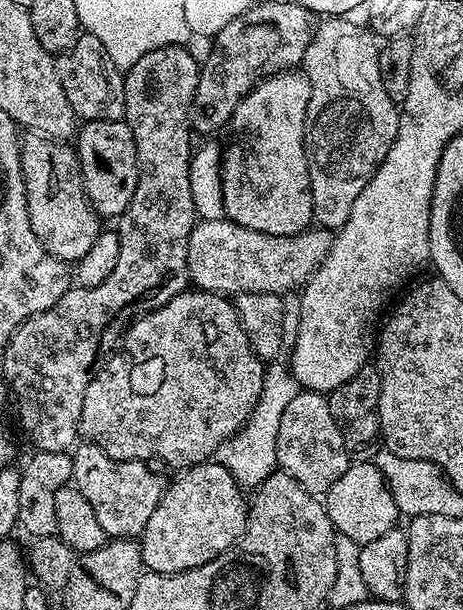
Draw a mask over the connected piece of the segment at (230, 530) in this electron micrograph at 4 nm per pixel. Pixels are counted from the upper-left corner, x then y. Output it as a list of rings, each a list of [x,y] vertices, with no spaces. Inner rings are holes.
[[[213,460],[199,462],[196,466],[187,467],[181,474],[184,475],[173,486],[165,489],[158,508],[154,508],[154,516],[146,520],[144,533],[138,539],[144,570],[153,574],[186,572],[214,560],[219,554],[229,553],[243,538],[244,529],[248,526],[249,503],[245,491],[222,464]]]

